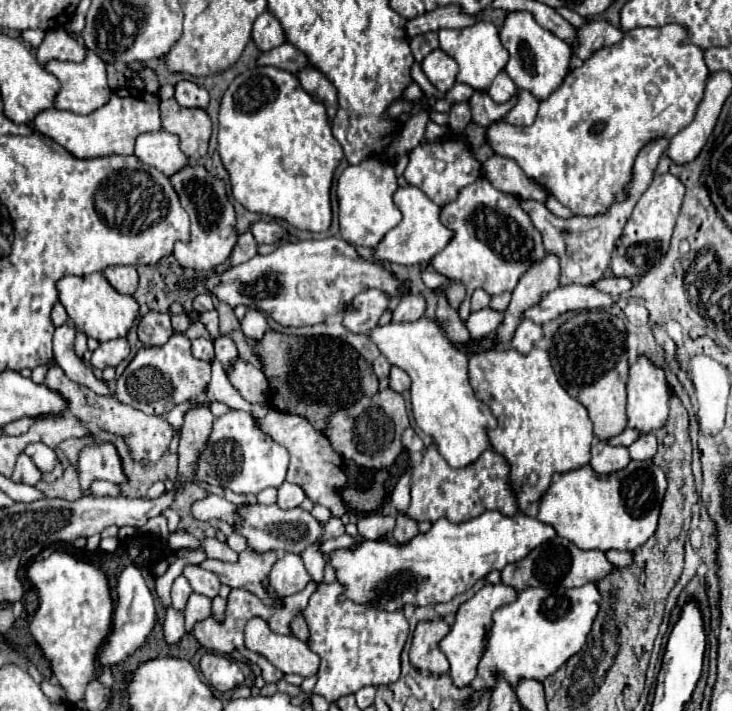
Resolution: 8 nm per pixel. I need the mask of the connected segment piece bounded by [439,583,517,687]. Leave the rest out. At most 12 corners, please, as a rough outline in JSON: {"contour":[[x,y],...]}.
{"contour":[[485,585],[459,605],[439,643],[457,687],[469,685],[493,611],[517,591]]}

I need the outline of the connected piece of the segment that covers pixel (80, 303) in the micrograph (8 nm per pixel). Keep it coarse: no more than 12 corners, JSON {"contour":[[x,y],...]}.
{"contour":[[103,273],[65,275],[59,301],[97,341],[125,337],[139,309]]}

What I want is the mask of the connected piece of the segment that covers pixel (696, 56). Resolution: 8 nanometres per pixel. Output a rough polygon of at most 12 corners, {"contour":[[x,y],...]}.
{"contour":[[677,23],[627,31],[485,127],[575,215],[625,197],[639,149],[709,77]]}

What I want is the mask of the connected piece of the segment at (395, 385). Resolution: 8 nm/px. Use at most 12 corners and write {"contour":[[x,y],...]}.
{"contour":[[393,367],[389,389],[403,393],[411,385],[403,369]]}

